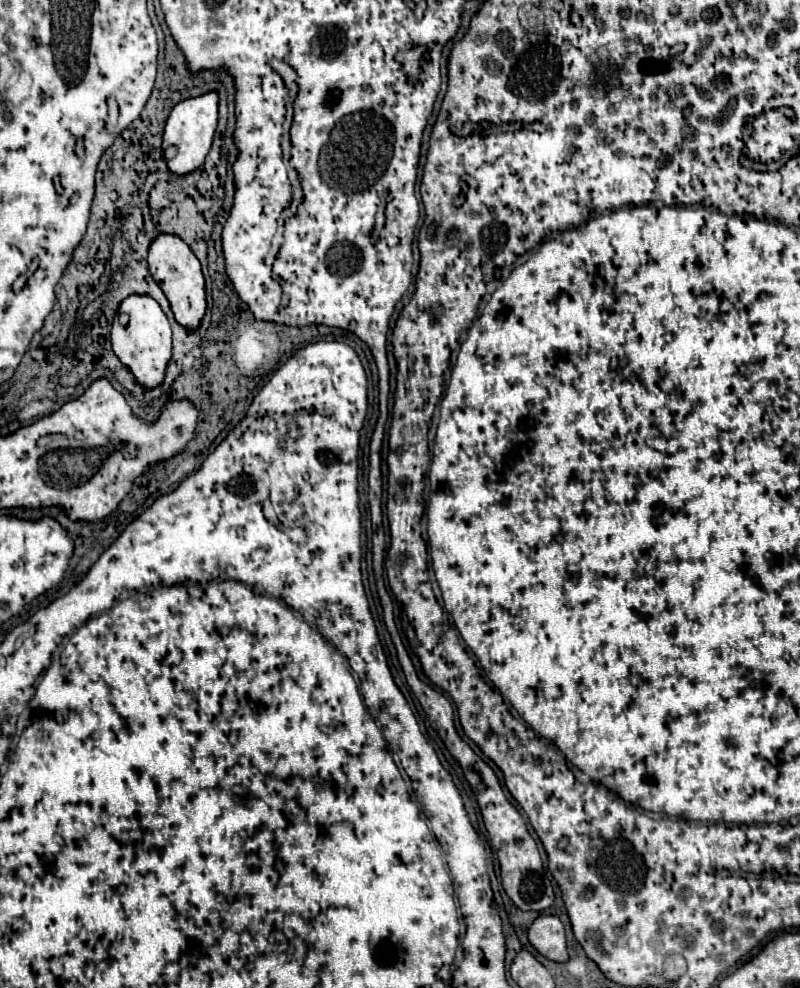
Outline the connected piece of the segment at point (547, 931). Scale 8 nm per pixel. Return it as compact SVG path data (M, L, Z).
M539 915L527 933L529 933L529 943L543 957L557 961L557 963L565 963L569 959L567 943L565 943L565 929L559 917Z

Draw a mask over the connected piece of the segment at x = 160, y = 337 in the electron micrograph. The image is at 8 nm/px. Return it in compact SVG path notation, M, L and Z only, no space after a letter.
M131 295L123 299L119 311L129 315L129 323L121 327L119 323L113 323L111 329L111 345L119 361L131 371L135 381L145 387L147 391L159 387L165 379L165 367L171 361L171 327L161 311L159 303L151 299L149 295Z

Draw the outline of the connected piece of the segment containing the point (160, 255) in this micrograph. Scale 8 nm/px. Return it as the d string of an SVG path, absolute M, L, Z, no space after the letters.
M159 235L149 247L149 271L157 285L163 289L167 301L171 303L173 315L181 327L187 331L195 331L205 315L207 301L205 301L205 279L201 273L201 263L189 249L185 241L177 235Z

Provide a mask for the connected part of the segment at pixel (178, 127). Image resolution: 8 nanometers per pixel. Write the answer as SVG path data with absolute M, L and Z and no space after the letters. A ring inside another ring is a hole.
M209 91L205 95L185 99L173 107L173 111L167 119L167 125L165 125L165 133L163 133L163 149L165 149L163 157L167 159L167 165L173 173L185 175L203 165L203 161L211 149L213 133L217 127L217 103L219 103L217 91ZM167 149L175 149L175 151L171 153Z

